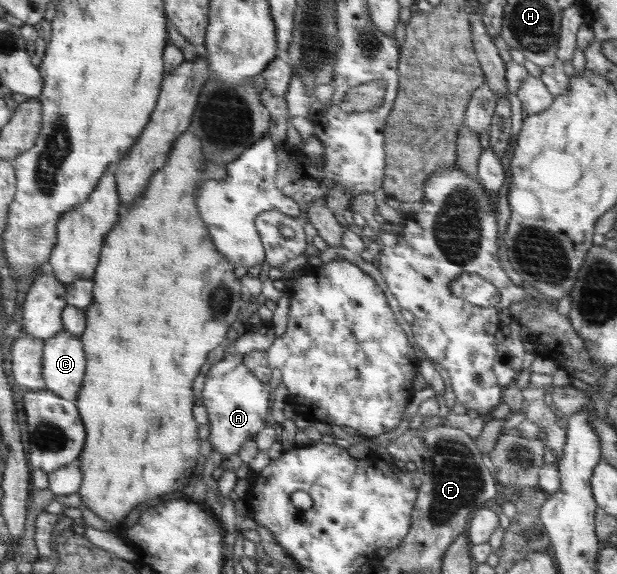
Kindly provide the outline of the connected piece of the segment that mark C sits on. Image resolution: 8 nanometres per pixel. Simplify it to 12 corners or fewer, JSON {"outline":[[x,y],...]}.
{"outline":[[63,329],[45,341],[46,389],[77,401],[86,375],[81,338]]}

